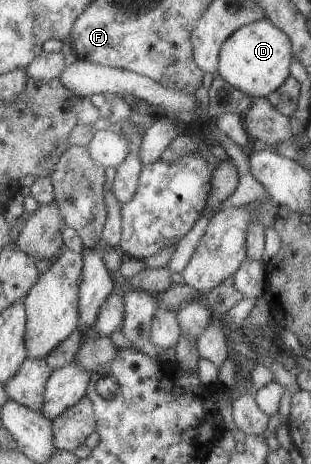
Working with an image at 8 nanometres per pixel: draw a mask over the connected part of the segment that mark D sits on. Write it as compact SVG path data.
M265 17L240 26L228 39L222 42L219 56L217 73L233 88L239 89L242 93L251 98L265 98L269 93L278 89L289 76L288 67L292 63L291 43L288 37L275 25L272 25Z

